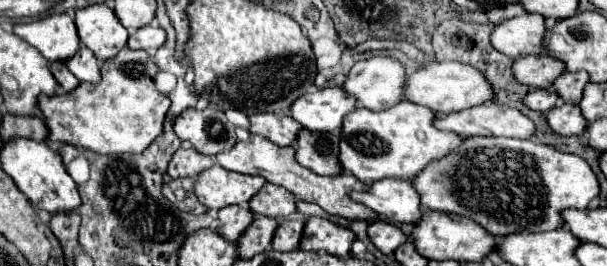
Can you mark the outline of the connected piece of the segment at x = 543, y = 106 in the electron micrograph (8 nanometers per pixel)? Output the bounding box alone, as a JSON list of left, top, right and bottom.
[524,90,560,112]

